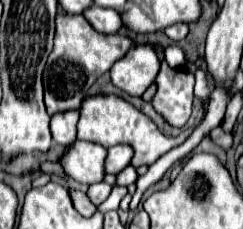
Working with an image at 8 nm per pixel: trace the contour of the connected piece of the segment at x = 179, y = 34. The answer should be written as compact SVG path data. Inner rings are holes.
M176 23L176 25L172 25L172 27L164 29L164 31L166 31L166 35L168 35L172 41L182 41L182 39L188 35L188 25Z

